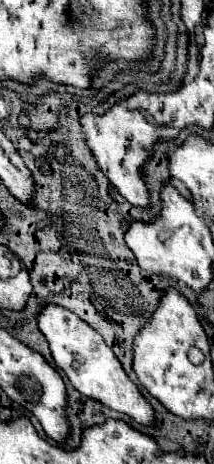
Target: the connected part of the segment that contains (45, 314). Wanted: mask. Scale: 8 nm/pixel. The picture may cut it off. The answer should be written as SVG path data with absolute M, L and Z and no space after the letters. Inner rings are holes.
M45 306L37 318L39 318L39 330L45 334L49 342L51 356L57 368L61 368L67 374L75 390L79 390L87 398L101 402L103 406L115 412L131 416L135 422L143 426L155 426L153 406L145 400L139 388L129 380L121 362L111 352L111 348L91 326L87 326L87 322L79 320L75 314L71 314L71 310L65 310L61 306Z

